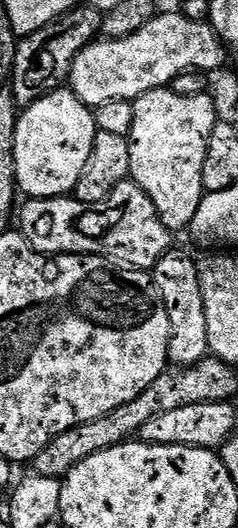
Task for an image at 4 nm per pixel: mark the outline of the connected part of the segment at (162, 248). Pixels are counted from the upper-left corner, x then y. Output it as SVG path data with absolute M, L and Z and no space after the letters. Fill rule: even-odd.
M131 181L115 187L103 203L83 203L74 197L25 198L23 203L18 211L18 230L35 251L44 255L102 255L111 257L125 268L148 271L173 246L173 236L168 227L162 225L154 201ZM142 241L144 245L140 245Z

